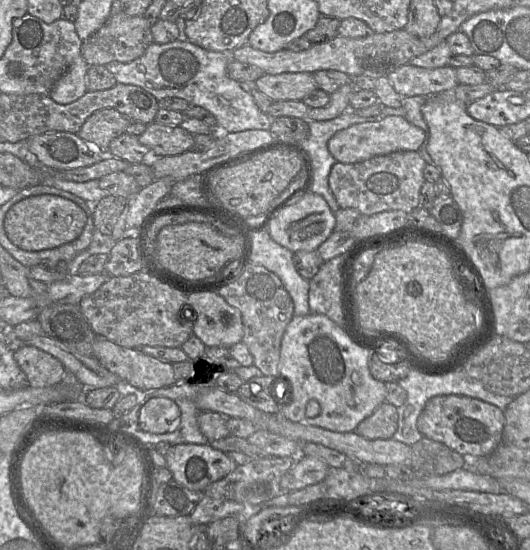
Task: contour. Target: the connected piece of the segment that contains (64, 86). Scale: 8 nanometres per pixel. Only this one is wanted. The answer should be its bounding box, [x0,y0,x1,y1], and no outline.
[50,57,88,104]

